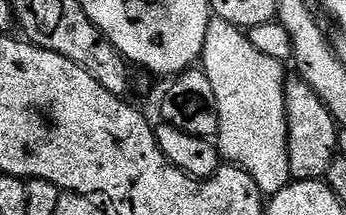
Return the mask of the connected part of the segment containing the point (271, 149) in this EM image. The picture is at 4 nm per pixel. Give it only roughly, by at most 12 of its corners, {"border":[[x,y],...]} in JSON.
{"border":[[215,17],[201,69],[220,156],[264,196],[285,189],[289,75]]}

